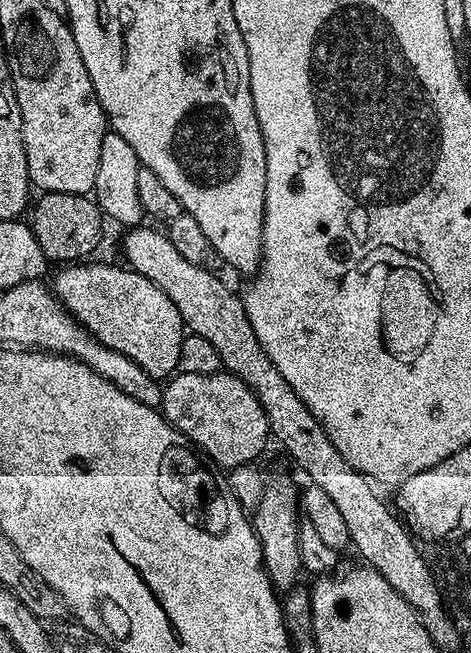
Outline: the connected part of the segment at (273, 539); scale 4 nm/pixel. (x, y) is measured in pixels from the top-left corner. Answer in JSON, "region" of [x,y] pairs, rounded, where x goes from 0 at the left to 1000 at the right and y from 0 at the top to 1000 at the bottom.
{"region":[[[586,729],[561,743],[556,769],[533,792],[535,806],[544,810],[544,822],[556,836],[556,861],[577,899],[588,908],[603,910],[626,900],[641,882],[637,850],[633,848],[633,812],[641,790],[633,783],[633,747],[620,743],[611,729]]]}

